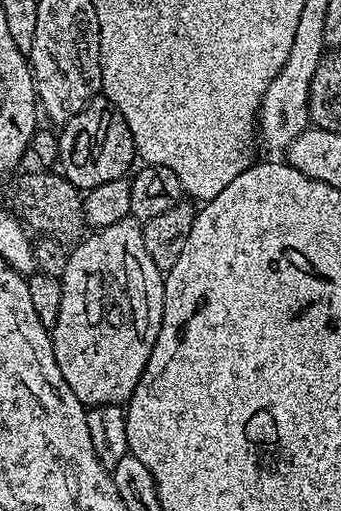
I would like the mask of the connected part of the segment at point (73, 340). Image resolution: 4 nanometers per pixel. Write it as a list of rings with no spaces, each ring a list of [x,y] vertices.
[[[129,217],[109,227],[93,230],[91,234],[81,238],[69,250],[66,273],[59,279],[62,305],[56,326],[50,331],[52,348],[66,385],[74,389],[74,397],[78,397],[85,408],[115,403],[124,405],[134,393],[146,369],[146,361],[150,361],[162,325],[164,275],[158,265],[150,261],[150,253],[146,253],[144,229],[137,220]]]

